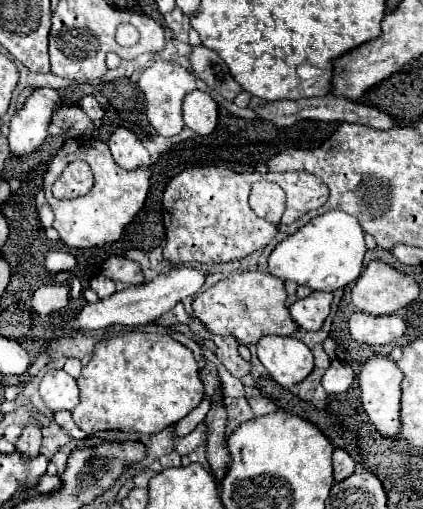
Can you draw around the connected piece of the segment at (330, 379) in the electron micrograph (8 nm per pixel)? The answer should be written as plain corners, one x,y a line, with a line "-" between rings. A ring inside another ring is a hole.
332,360
330,368
326,370
326,374
322,378
322,384
328,394
340,394
340,392
348,390
352,380
354,380
352,366
342,360

